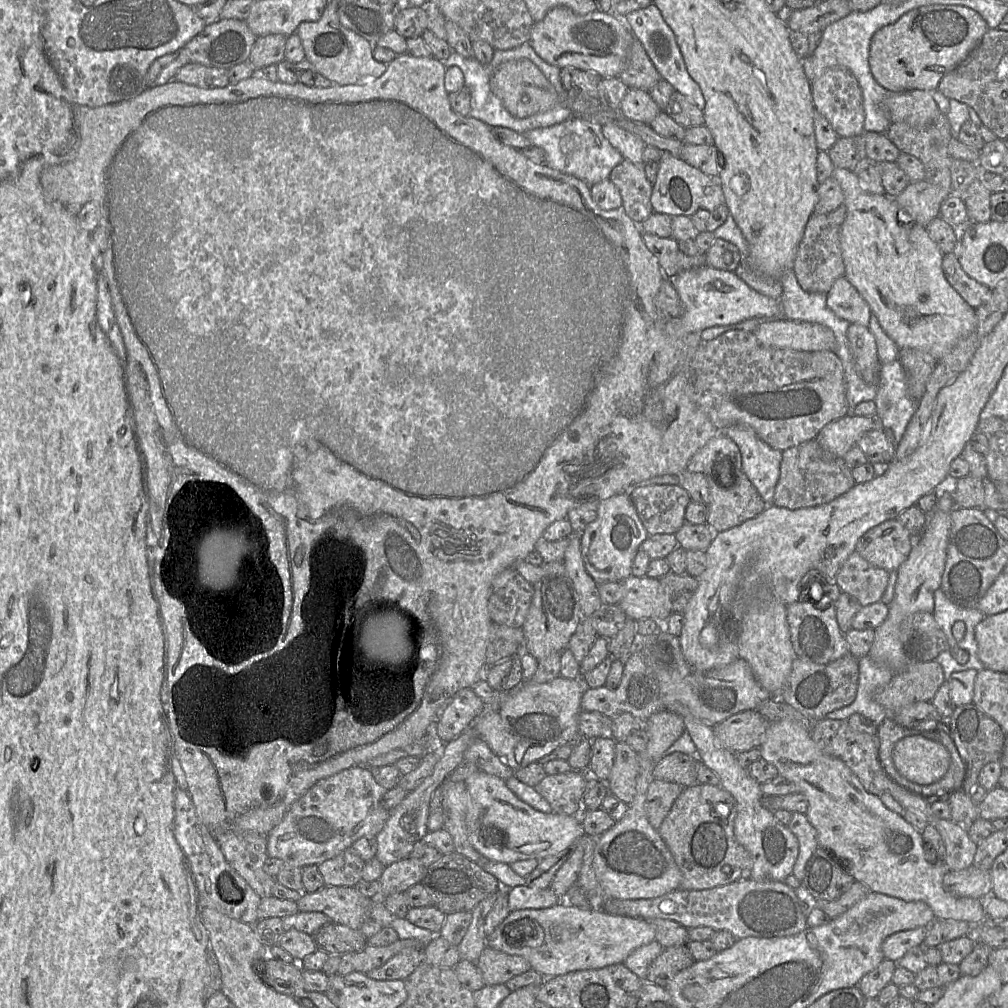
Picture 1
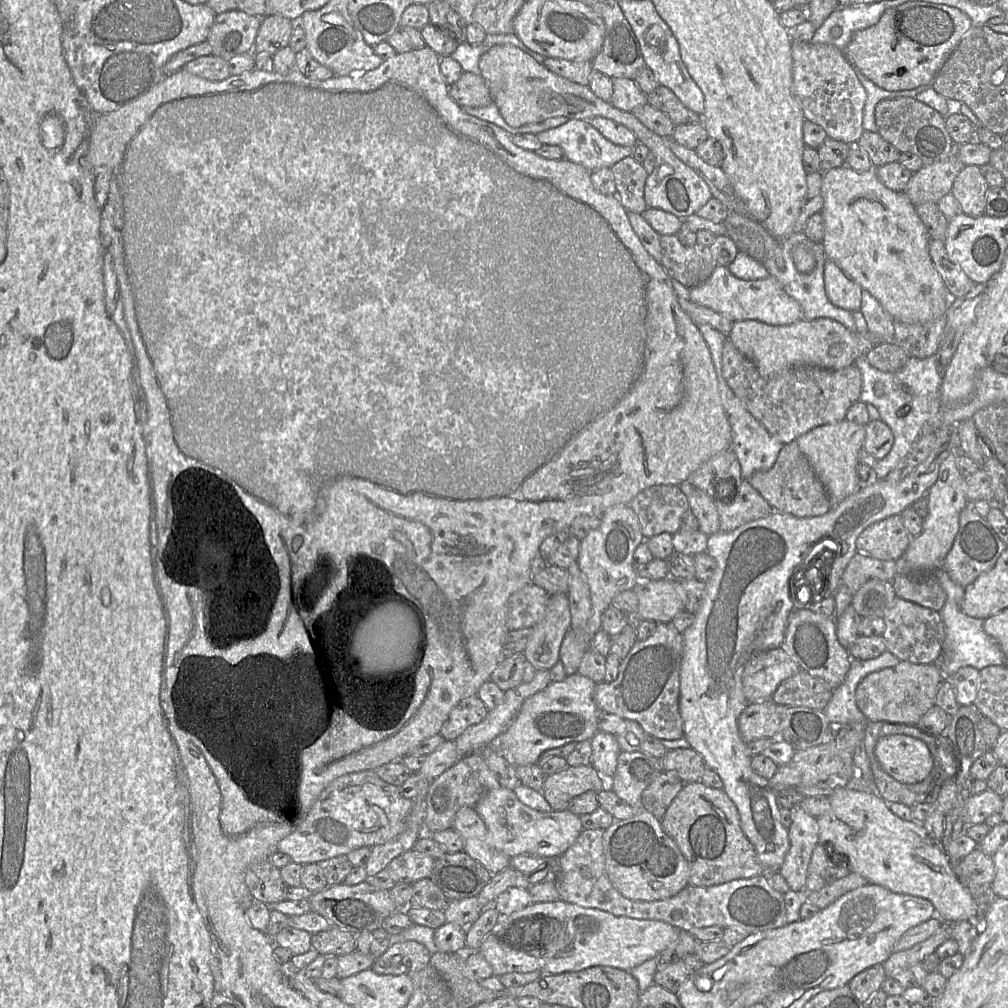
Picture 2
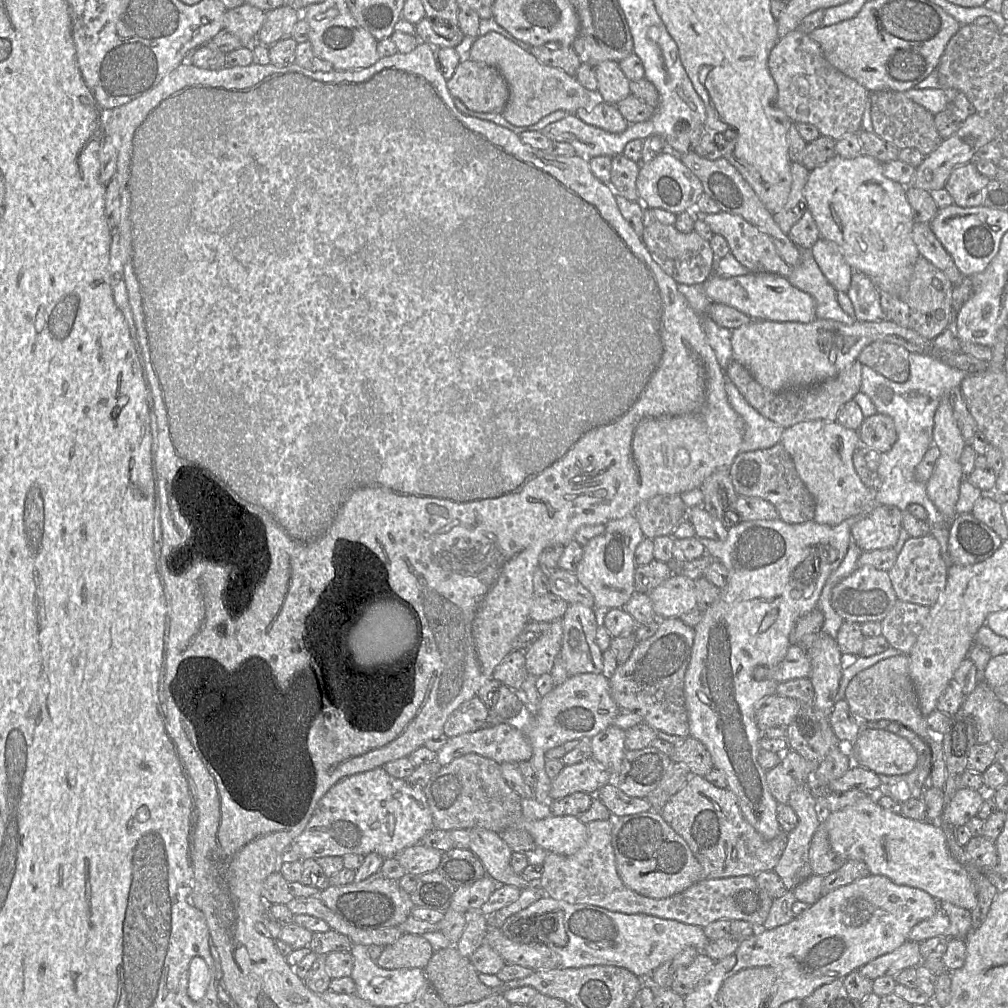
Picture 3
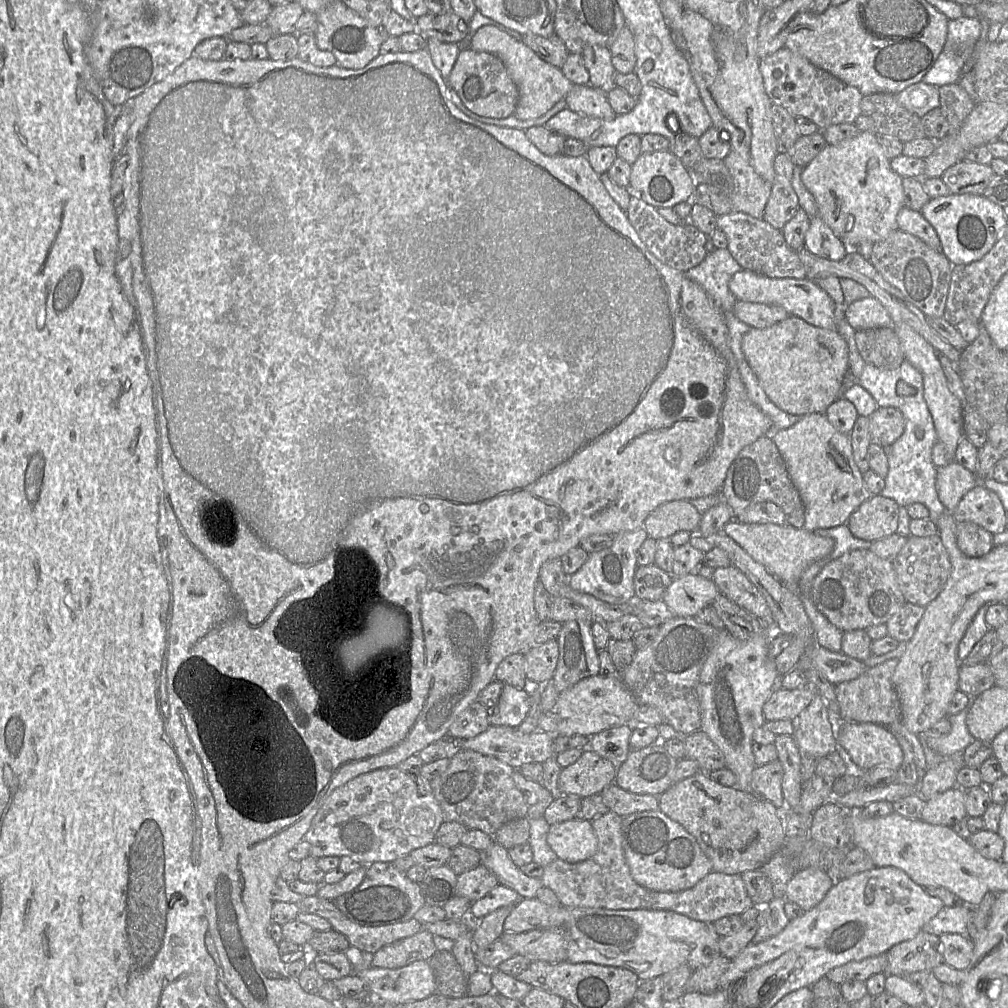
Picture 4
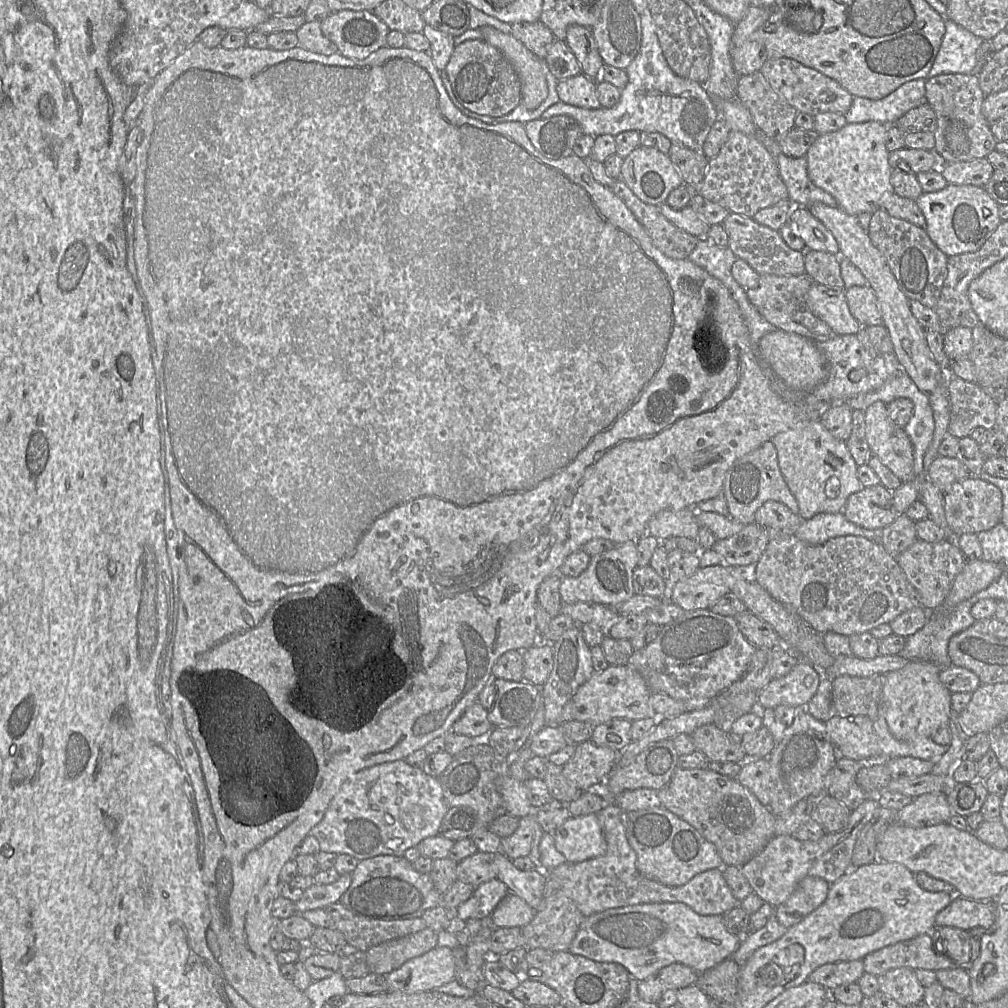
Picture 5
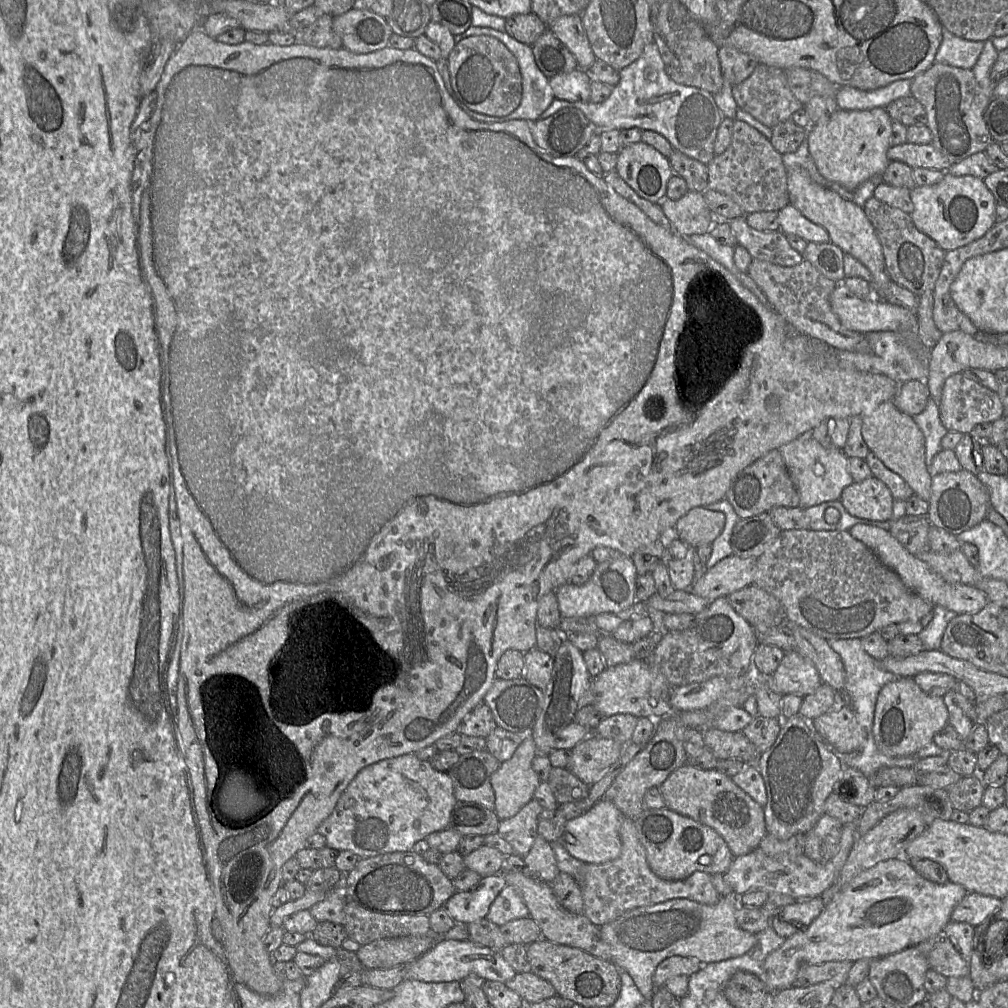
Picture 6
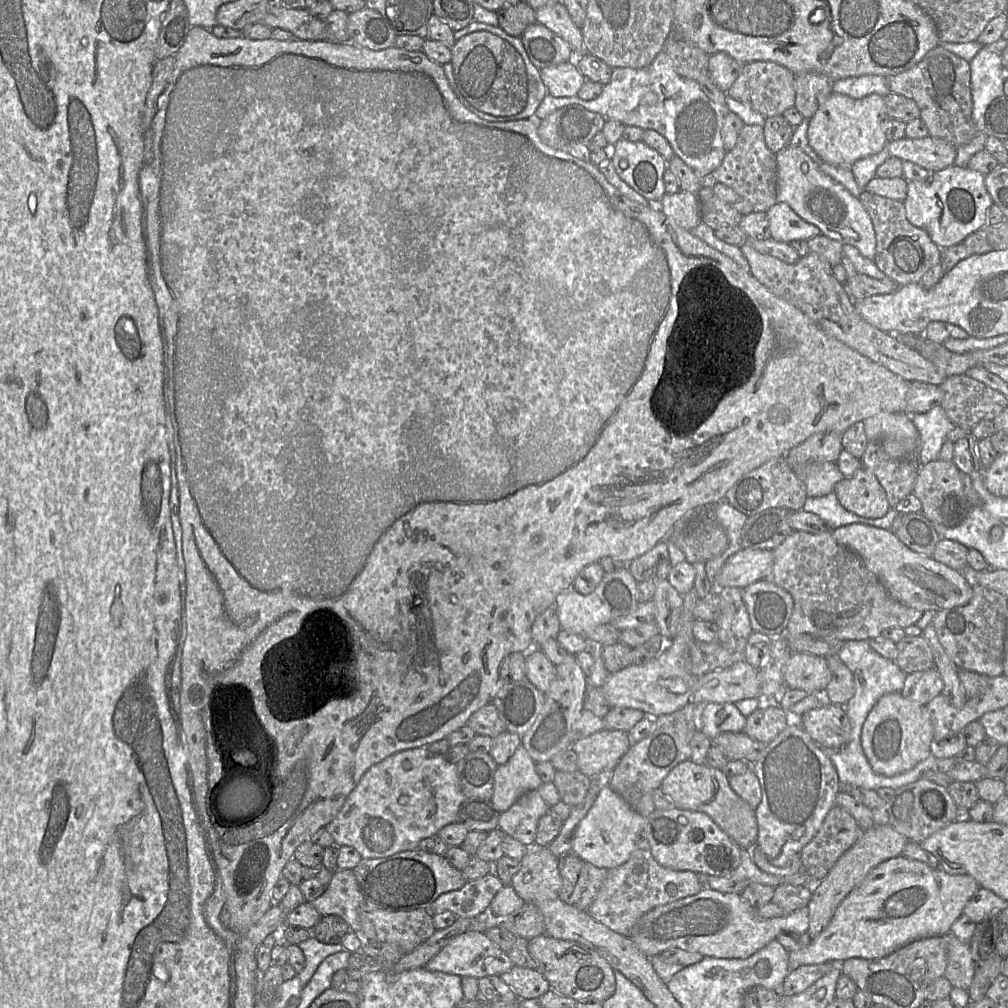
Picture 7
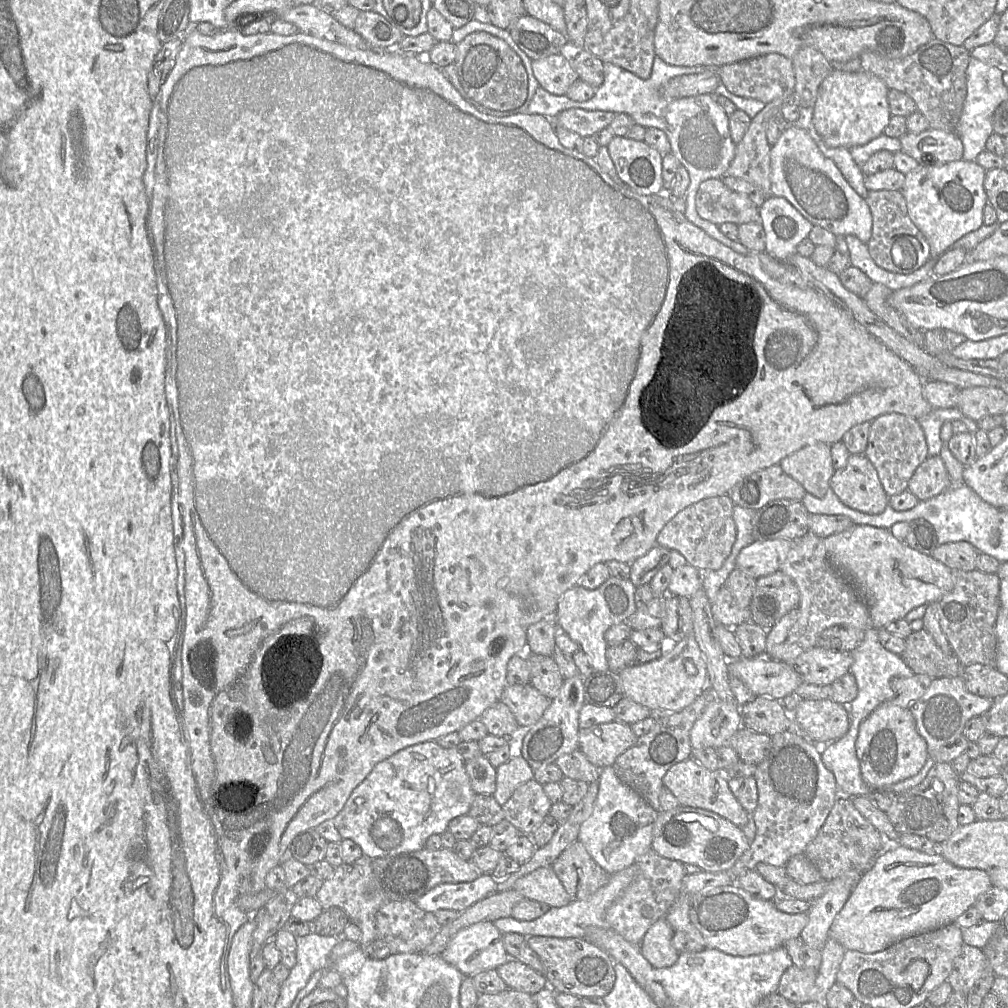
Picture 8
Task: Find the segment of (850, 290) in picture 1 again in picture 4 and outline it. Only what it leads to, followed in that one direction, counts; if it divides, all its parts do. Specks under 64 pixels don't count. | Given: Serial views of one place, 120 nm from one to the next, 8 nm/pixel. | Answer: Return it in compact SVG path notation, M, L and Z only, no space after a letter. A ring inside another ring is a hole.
M818 216L810 219L810 227L805 234L805 248L814 255L833 261L839 261L846 255L842 241Z

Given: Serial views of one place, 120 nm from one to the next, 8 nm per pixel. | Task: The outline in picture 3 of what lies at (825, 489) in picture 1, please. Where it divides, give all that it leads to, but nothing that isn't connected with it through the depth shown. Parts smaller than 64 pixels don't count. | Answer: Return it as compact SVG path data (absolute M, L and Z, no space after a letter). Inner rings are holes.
M781 443L763 450L739 453L729 472L737 495L759 497L770 502L783 522L800 524L813 520L814 498L799 477L791 456Z

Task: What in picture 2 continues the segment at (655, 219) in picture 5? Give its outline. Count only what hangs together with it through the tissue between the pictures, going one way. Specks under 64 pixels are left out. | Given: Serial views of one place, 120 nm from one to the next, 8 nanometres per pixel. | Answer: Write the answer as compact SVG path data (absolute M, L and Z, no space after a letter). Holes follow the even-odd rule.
M676 234L661 235L662 259L660 264L671 279L687 288L693 288L706 281L718 263L710 247L696 243L684 246Z

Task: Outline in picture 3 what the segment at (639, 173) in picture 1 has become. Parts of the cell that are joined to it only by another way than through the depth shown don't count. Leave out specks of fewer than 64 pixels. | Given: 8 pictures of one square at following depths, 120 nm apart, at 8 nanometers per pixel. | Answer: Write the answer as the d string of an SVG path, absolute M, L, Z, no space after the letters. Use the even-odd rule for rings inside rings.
M623 154L612 157L611 175L609 184L614 191L630 201L639 201L636 188L640 163L634 162Z

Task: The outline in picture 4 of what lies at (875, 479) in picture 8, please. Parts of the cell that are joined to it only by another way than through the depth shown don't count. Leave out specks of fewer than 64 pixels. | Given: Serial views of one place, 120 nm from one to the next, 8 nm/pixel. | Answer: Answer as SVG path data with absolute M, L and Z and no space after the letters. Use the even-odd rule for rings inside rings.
M872 495L849 516L846 524L856 538L874 542L896 533L899 507L891 498Z

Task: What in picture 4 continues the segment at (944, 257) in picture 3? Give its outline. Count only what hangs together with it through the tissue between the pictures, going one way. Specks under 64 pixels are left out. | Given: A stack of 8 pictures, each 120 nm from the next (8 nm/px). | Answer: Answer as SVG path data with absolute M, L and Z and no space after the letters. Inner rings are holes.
M903 206L897 214L896 221L898 229L919 238L932 249L942 252L941 242L935 229L921 212Z

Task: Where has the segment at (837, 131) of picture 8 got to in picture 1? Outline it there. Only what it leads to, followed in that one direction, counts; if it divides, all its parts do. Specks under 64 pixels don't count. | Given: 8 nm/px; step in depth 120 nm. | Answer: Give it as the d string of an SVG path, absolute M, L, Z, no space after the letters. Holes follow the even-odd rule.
M834 167L832 176L838 181L844 195L843 204L846 207L846 216L840 227L840 245L845 265L845 276L846 279L857 289L859 294L867 302L871 312L877 317L882 329L885 333L896 343L899 349L902 348L913 348L922 350L929 353L936 361L942 360L944 357L949 355L957 343L970 335L975 331L977 327L977 317L975 314L975 308L967 304L963 298L953 289L949 284L942 270L942 258L943 253L929 237L925 227L916 223L915 221L910 222L898 222L897 212L899 206L895 200L896 196L888 196L887 194L872 194L862 189L858 177L853 171L844 168Z

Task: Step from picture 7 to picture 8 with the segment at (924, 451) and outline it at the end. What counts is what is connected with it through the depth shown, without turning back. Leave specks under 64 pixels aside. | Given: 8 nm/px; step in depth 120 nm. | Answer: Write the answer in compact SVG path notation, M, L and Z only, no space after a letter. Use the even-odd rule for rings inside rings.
M957 407L933 409L931 413L918 419L925 434L928 456L937 456L940 454L943 446L940 438L941 428L945 422L955 420L962 421L969 428L969 432L971 433L977 429L977 422L964 416Z

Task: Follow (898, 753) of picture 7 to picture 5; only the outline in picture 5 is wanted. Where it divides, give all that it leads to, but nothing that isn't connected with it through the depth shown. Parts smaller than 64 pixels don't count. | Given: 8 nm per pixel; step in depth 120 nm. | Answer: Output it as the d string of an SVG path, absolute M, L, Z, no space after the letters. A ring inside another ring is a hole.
M910 661L901 669L884 677L882 689L883 709L889 731L899 741L930 738L940 727L947 725L951 714L952 693L940 682L941 667L928 661Z

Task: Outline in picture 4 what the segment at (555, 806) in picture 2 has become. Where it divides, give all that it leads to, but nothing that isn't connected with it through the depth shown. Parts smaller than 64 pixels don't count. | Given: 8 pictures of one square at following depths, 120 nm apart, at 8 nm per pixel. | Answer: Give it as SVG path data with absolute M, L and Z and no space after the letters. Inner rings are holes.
M586 748L573 764L562 768L558 787L563 795L580 798L601 794L615 783L617 768L610 760Z

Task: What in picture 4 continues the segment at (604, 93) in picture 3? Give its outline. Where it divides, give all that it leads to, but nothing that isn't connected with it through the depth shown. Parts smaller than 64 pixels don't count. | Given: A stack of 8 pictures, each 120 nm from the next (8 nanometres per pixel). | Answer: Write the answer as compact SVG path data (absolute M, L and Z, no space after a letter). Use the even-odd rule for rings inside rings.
M587 46L581 53L585 68L589 72L589 85L604 93L612 90L615 69L612 65L609 48L605 46Z

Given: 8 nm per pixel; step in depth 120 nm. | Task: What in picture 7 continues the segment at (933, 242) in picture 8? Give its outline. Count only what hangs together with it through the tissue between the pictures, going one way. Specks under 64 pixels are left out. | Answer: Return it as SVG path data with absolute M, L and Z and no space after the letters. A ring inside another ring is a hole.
M952 165L925 181L907 181L907 188L907 220L926 231L939 248L954 246L989 225L988 210L994 203L985 186L985 175L978 171Z

